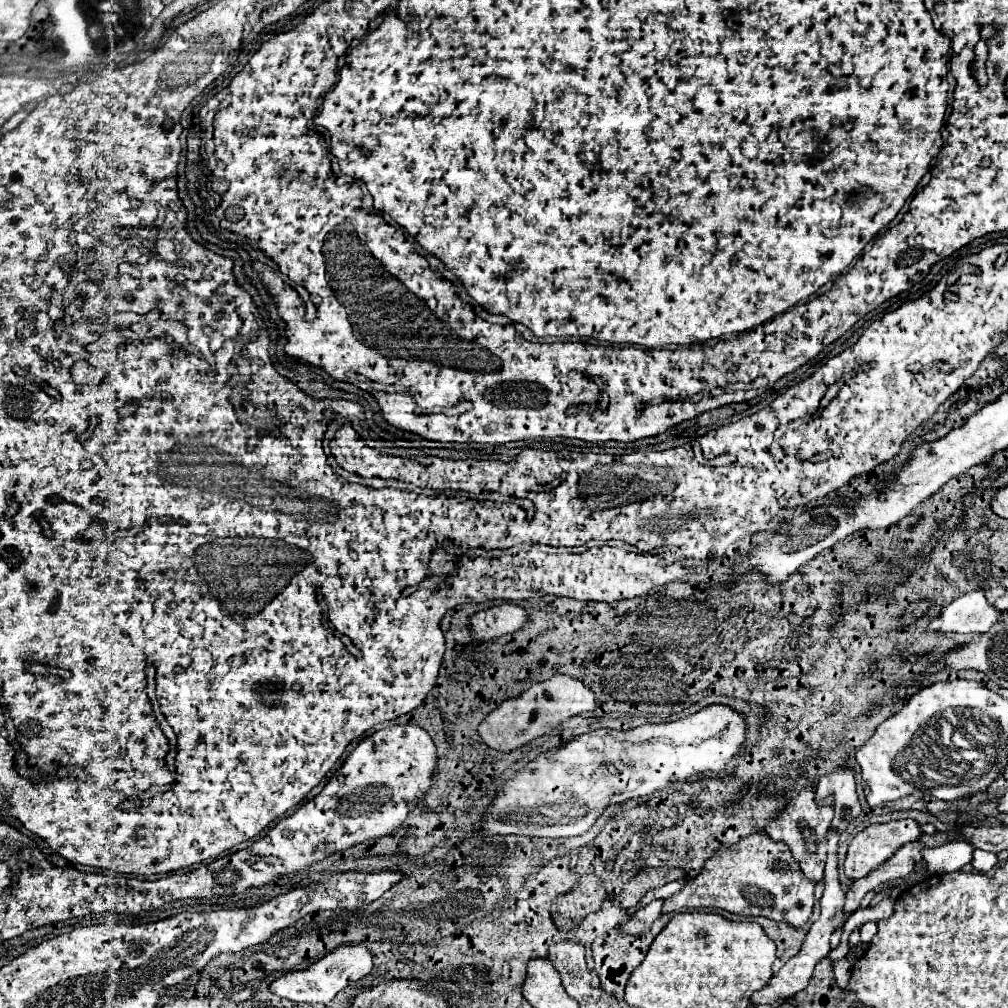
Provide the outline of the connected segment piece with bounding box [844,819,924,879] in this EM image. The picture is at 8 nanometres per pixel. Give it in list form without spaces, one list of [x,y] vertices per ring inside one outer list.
[[[902,819],[902,821],[868,825],[848,845],[848,855],[846,855],[846,861],[844,861],[844,871],[846,871],[846,875],[850,879],[862,879],[868,873],[872,873],[874,869],[878,869],[882,863],[886,863],[902,845],[912,843],[912,841],[918,841],[922,835],[924,833],[920,829],[920,823],[916,823],[914,819]]]

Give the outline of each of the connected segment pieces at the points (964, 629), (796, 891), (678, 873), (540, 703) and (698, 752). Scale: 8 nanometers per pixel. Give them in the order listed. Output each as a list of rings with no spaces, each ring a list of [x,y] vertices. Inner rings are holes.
[[[974,591],[946,605],[934,629],[940,633],[986,633],[1000,617],[1002,611],[992,607],[982,591]]]
[[[754,833],[738,841],[736,845],[722,847],[702,869],[702,873],[686,883],[682,891],[668,897],[664,901],[664,913],[668,911],[686,911],[686,909],[720,909],[730,911],[736,915],[752,917],[752,915],[764,915],[768,919],[774,919],[776,923],[786,923],[790,927],[802,927],[814,909],[816,897],[814,897],[814,885],[804,877],[798,861],[788,851],[788,845],[776,843],[768,839],[766,833]]]
[[[646,867],[628,885],[624,885],[622,893],[612,903],[624,909],[632,909],[650,889],[662,887],[676,879],[686,879],[686,871],[676,867]]]
[[[558,673],[558,675],[550,677],[548,681],[532,685],[520,697],[504,701],[498,709],[494,709],[480,723],[478,733],[488,747],[498,749],[498,751],[514,751],[542,735],[552,733],[560,723],[564,723],[572,715],[594,711],[598,707],[600,707],[600,703],[596,701],[594,691],[590,687],[586,687],[582,679]]]
[[[708,705],[698,713],[682,717],[672,723],[652,723],[630,731],[596,729],[584,733],[564,747],[550,749],[538,759],[530,761],[526,769],[518,771],[508,779],[488,809],[482,823],[482,835],[530,835],[530,837],[576,837],[586,833],[596,819],[610,805],[622,803],[626,799],[652,795],[654,791],[672,787],[690,779],[696,773],[722,773],[726,765],[744,751],[746,743],[746,717],[728,705]]]

